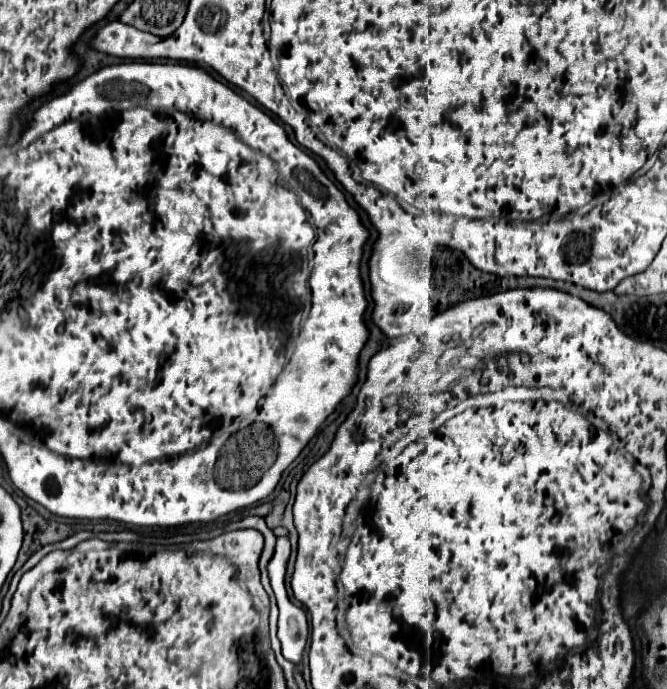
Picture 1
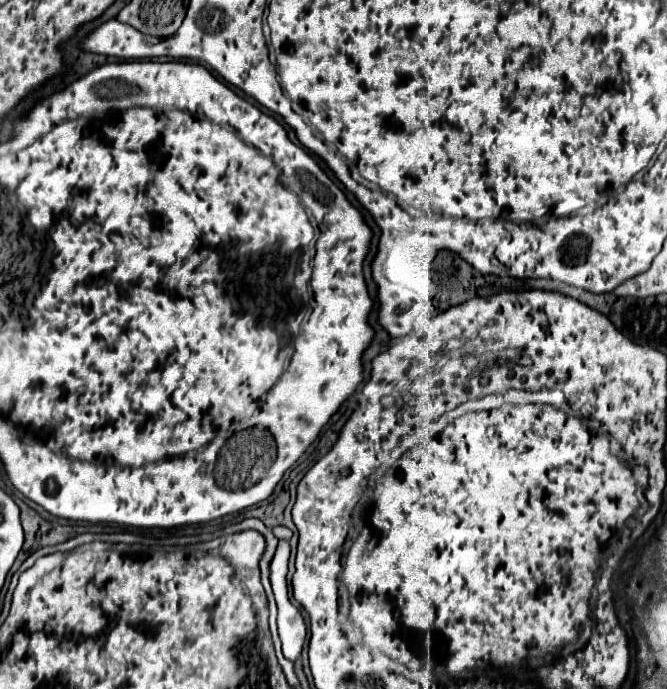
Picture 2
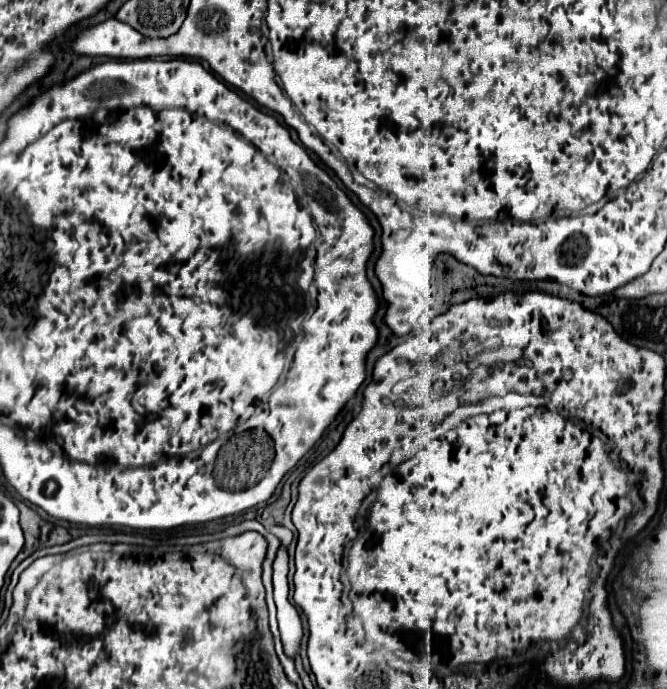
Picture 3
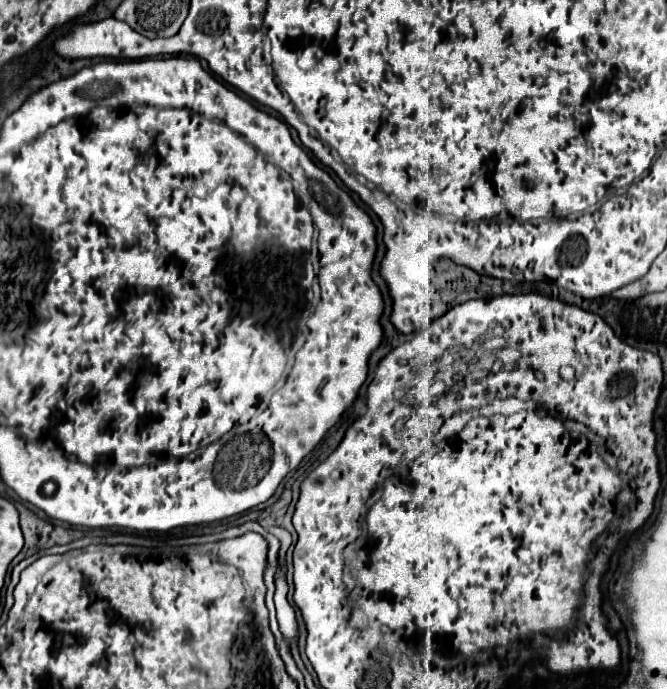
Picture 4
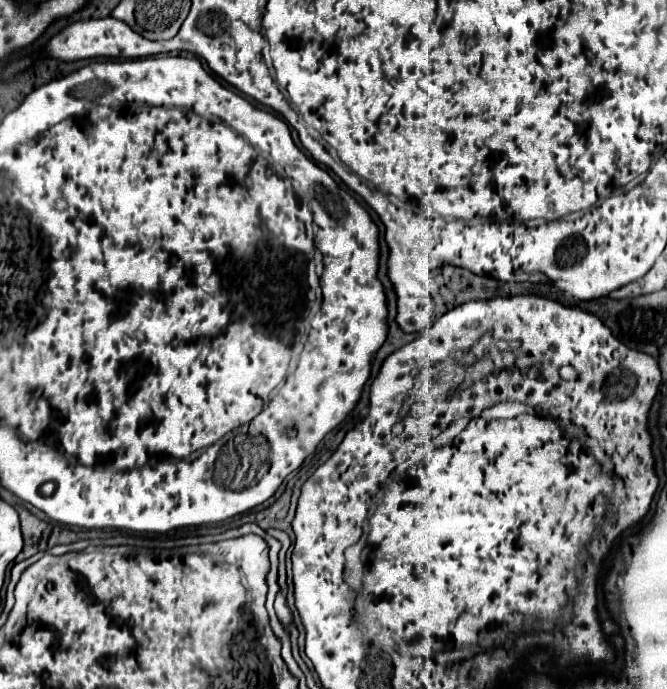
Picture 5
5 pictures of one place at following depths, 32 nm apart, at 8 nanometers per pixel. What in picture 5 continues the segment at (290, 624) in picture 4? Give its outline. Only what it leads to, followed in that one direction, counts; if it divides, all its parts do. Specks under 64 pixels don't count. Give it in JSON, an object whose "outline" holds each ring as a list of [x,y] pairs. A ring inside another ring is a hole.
{"outline":[[[278,594],[278,598],[276,598],[276,614],[278,614],[278,618],[280,618],[280,622],[286,626],[286,630],[290,630],[290,624],[292,624],[292,612],[290,612],[290,608],[288,608],[288,604],[286,604],[286,600],[282,598],[282,594]]]}

